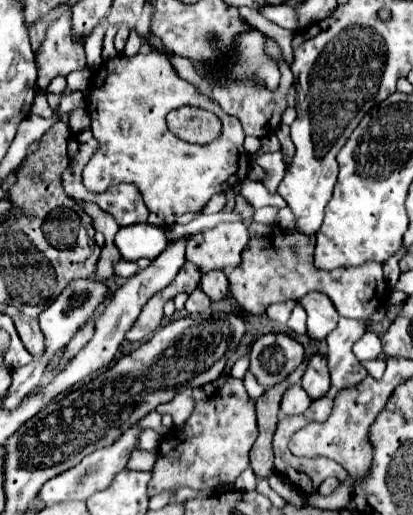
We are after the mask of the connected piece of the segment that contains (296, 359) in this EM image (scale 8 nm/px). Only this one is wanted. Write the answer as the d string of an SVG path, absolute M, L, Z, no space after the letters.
M266 333L256 339L250 353L250 373L268 389L284 381L304 361L304 347L286 333Z

